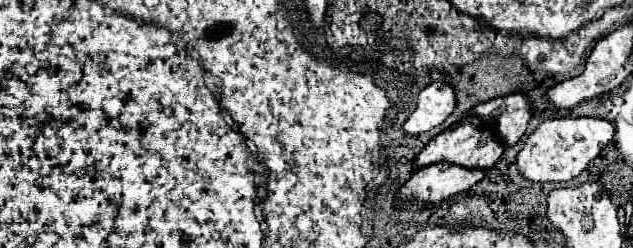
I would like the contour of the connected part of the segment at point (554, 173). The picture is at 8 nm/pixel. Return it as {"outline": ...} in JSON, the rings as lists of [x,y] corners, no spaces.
{"outline":[[[559,117],[543,121],[517,155],[517,169],[529,181],[569,181],[577,177],[611,141],[613,125],[597,117]]]}

